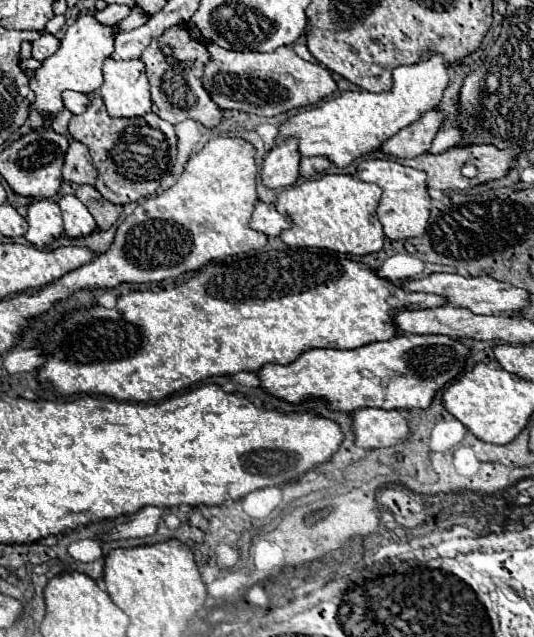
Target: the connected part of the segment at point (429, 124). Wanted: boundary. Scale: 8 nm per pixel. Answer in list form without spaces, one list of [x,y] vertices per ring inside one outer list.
[[[429,111],[419,121],[401,129],[393,137],[389,137],[385,143],[381,143],[379,151],[385,155],[407,157],[407,159],[423,155],[429,151],[431,141],[435,139],[435,135],[441,127],[441,121],[443,121],[443,113]]]

